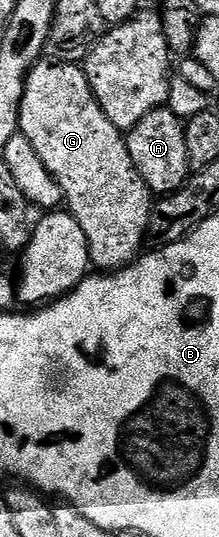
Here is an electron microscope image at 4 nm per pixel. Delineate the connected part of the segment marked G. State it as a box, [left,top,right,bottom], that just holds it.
[19,62,154,274]

